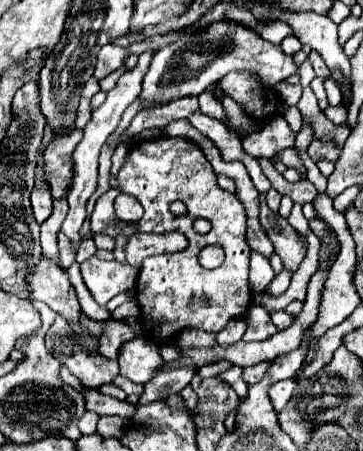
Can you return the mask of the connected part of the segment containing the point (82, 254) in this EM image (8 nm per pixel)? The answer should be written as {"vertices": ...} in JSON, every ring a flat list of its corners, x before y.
{"vertices":[[92,236,82,238,82,244,80,244,80,248,78,248,76,262,84,262,84,260,88,260,88,258,90,258,90,256,94,256,94,254,96,254,96,246,94,246]]}

